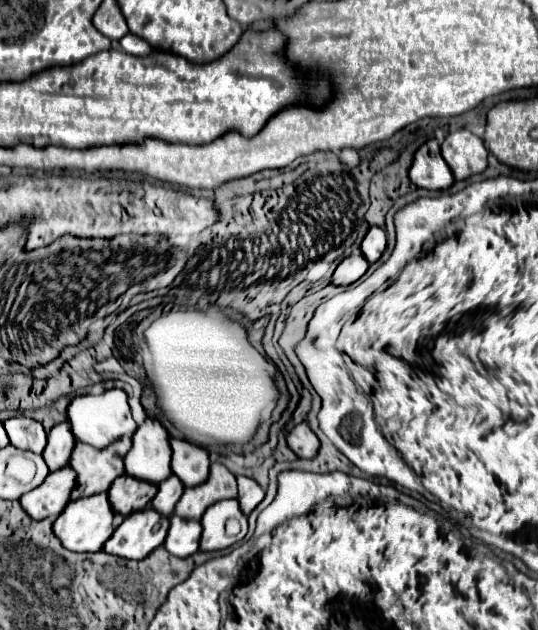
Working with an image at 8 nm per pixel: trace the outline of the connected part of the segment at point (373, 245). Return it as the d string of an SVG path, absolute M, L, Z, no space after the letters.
M370 227L368 233L366 233L366 237L364 237L364 241L362 241L362 253L364 253L364 257L370 263L374 263L374 261L380 259L380 255L384 253L384 249L386 249L386 233L384 233L384 229Z

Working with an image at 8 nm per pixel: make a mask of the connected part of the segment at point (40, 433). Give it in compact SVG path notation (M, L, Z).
M16 417L4 421L8 439L14 447L22 451L32 451L32 453L42 453L46 447L46 431L42 423L28 419L28 417Z

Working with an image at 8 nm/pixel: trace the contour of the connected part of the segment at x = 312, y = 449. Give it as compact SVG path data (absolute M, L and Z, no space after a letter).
M306 423L296 425L296 427L288 433L286 441L288 441L288 447L290 447L298 457L302 457L302 459L312 459L312 457L316 455L318 447L320 447L318 437L310 431L310 427L308 427Z

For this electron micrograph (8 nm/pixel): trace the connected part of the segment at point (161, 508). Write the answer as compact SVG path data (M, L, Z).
M176 475L168 477L164 483L158 485L158 493L156 497L152 499L152 507L164 515L164 517L170 517L174 513L174 507L176 503L180 501L182 497L182 491L184 491L184 485L180 483L180 479Z

